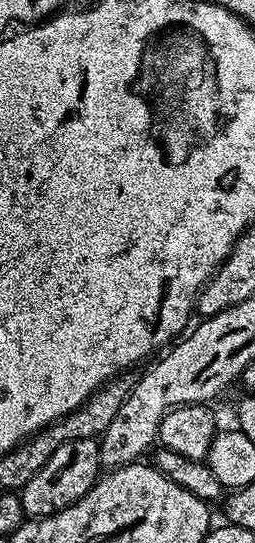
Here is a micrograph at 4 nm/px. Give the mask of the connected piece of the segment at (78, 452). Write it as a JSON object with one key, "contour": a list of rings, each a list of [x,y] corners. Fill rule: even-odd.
{"contour":[[[86,438],[61,444],[61,448],[57,448],[49,460],[45,460],[37,476],[33,476],[33,480],[29,480],[29,484],[18,491],[24,515],[32,519],[61,512],[61,508],[69,508],[69,504],[81,500],[81,496],[85,496],[85,492],[89,492],[89,488],[93,488],[100,477],[99,443],[96,439]]]}

